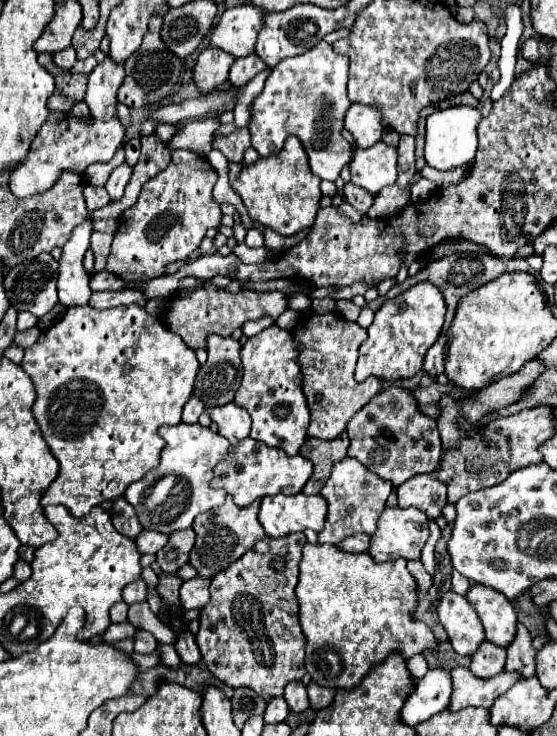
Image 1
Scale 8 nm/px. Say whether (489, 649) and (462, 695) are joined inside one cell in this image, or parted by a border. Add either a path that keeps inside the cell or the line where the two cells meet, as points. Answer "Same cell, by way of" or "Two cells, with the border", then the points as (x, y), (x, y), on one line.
Two cells, with the border (468, 667), (477, 678), (485, 680), (504, 671)

